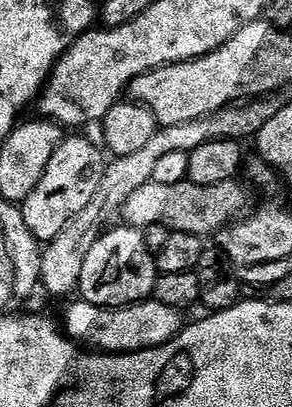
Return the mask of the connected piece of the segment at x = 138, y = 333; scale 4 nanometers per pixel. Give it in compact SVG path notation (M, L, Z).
M153 297L127 307L97 307L77 301L66 311L64 330L75 343L98 353L125 353L143 351L164 345L177 337L184 326L183 312L168 305L160 305Z

